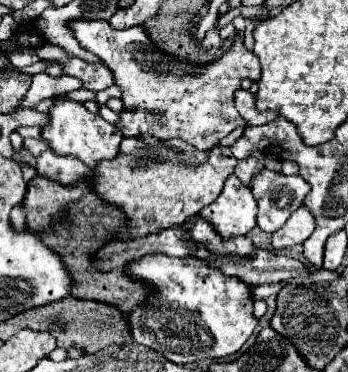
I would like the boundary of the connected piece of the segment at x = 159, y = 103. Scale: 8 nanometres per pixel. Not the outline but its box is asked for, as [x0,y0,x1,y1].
[68,19,260,149]

